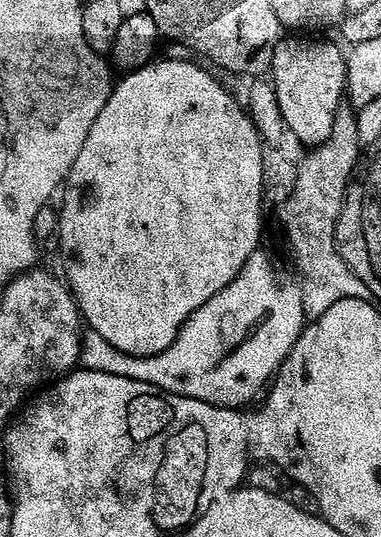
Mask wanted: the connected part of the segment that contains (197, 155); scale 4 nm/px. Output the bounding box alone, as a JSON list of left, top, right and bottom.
[57,60,265,356]

